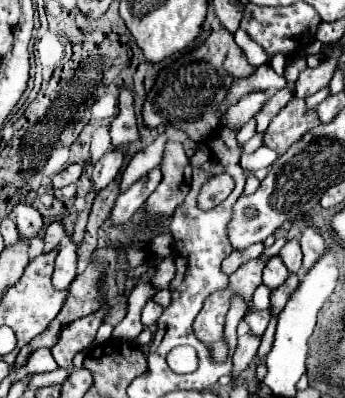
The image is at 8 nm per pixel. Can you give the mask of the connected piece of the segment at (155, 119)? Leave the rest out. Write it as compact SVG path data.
M216 28L196 48L174 56L156 76L152 90L148 92L142 118L148 128L174 126L182 130L190 140L202 142L218 128L218 112L226 94L232 88L234 78L248 78L254 74L254 66L248 64L242 48L234 42L232 32Z

